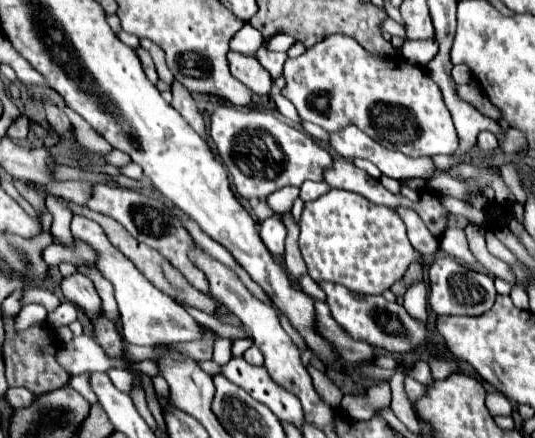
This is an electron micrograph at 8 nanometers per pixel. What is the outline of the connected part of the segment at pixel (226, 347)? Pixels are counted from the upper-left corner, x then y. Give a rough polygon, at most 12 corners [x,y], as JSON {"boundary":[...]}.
{"boundary":[[231,340],[215,342],[213,362],[225,364],[231,360]]}

